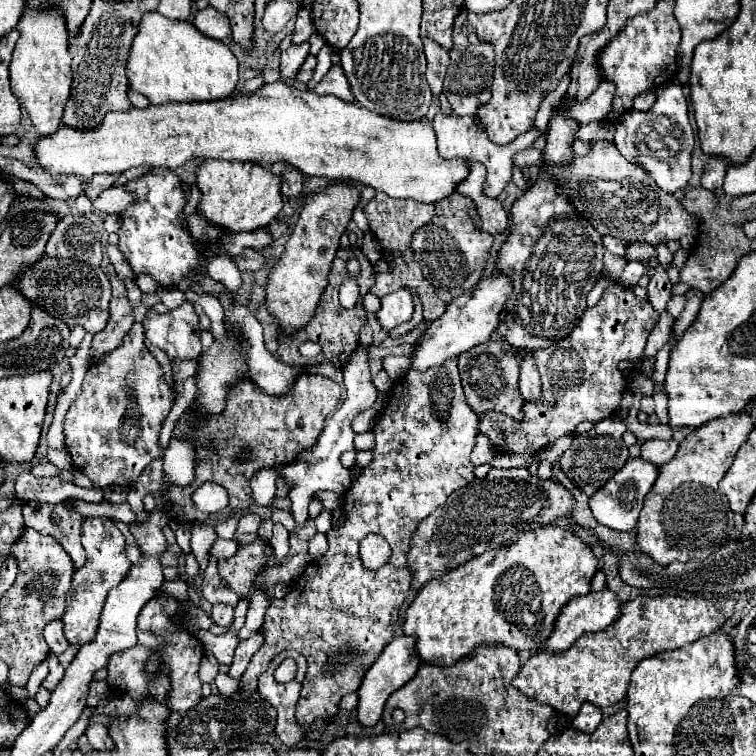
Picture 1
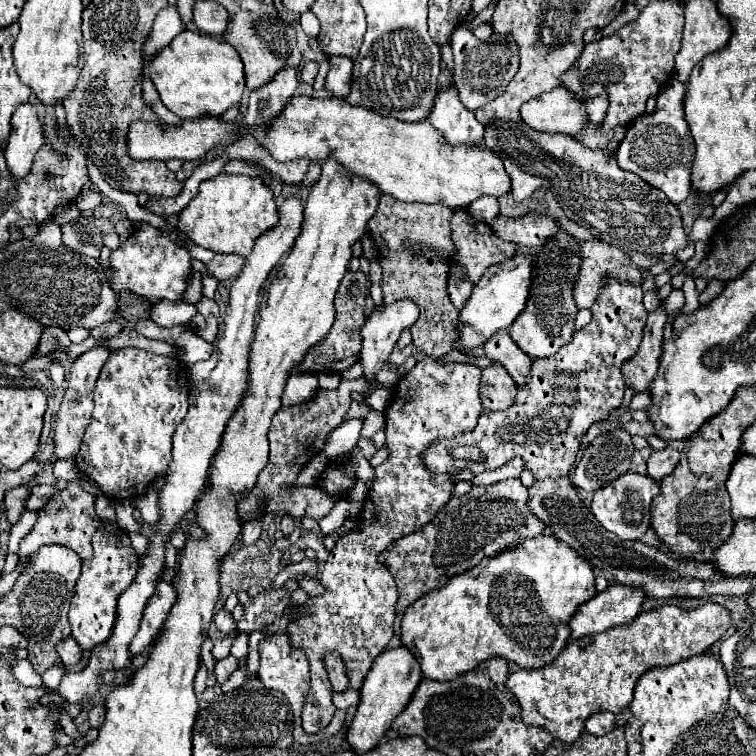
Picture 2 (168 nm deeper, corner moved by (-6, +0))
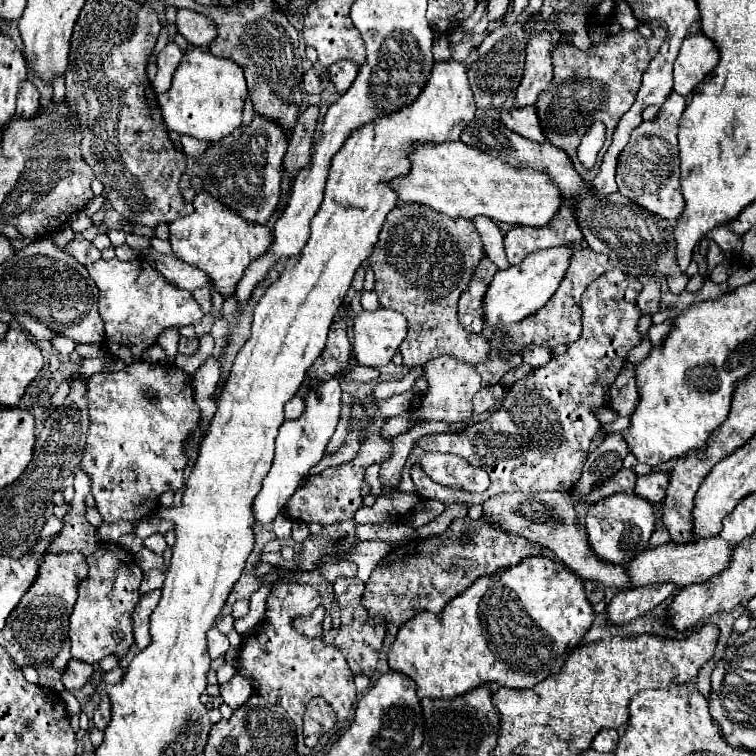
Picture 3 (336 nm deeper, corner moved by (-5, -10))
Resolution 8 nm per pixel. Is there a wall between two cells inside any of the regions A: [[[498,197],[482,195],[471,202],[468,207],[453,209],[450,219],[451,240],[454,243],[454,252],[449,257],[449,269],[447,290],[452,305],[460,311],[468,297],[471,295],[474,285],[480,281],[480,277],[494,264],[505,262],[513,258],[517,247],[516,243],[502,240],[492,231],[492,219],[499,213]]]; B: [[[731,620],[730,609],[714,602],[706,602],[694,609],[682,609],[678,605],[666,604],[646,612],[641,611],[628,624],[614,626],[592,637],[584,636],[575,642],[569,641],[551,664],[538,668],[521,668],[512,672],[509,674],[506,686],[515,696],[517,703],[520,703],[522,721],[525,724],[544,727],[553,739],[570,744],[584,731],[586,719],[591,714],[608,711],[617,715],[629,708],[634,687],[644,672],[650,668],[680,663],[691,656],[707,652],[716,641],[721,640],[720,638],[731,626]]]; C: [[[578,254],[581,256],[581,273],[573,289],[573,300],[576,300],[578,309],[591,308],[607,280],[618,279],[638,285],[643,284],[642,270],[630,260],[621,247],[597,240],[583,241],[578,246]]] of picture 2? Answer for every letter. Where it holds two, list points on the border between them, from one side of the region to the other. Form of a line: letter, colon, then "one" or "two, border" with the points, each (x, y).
A: two, border (467, 207), (469, 213), (475, 219), (484, 221), (488, 225)
B: one
C: one

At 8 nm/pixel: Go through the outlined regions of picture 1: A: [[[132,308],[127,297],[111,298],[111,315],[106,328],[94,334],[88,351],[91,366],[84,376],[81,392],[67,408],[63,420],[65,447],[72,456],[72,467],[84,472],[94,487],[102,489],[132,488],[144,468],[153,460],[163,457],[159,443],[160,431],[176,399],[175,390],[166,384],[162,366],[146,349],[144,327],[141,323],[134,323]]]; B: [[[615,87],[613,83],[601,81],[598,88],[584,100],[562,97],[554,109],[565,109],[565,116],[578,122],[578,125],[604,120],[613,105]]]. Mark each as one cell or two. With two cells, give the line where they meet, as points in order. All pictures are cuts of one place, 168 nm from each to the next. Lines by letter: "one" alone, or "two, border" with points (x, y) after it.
A: two, border (135, 323), (129, 328), (115, 348), (91, 363)
B: one

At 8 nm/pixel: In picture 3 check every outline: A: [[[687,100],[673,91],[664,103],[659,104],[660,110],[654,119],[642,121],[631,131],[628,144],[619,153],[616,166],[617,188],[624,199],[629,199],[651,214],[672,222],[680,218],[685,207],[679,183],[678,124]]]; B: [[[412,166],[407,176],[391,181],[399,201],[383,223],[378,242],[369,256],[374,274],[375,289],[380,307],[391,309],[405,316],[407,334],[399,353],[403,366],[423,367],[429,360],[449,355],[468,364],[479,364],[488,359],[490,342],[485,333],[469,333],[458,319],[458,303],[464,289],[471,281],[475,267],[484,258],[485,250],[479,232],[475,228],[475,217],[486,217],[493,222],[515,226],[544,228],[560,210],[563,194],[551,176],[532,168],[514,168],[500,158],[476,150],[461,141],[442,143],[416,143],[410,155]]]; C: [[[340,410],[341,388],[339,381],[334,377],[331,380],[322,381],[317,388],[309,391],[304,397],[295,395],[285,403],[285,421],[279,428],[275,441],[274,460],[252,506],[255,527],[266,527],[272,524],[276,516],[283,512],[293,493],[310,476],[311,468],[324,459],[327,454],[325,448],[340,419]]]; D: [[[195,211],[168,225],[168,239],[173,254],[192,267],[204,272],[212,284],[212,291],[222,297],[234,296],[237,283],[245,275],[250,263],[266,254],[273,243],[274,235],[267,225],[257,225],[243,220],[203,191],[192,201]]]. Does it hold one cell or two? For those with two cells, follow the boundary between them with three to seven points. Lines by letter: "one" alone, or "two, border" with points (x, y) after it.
A: one
B: two, border (398, 203), (411, 202), (429, 205), (436, 211), (449, 217), (465, 217), (472, 220)
C: two, border (303, 397), (304, 409), (302, 412), (295, 419), (285, 421)
D: one

